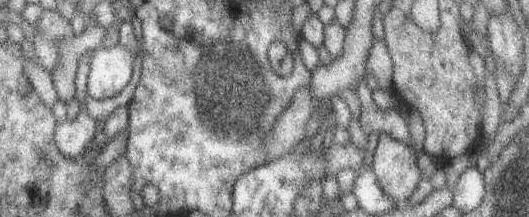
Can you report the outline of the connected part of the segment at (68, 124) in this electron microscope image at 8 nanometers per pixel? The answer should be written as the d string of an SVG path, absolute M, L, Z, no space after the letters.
M79 111L74 119L65 119L55 124L53 140L57 150L68 159L83 153L83 147L95 135L95 125L85 111Z

